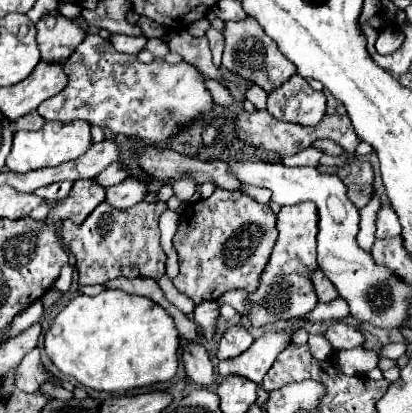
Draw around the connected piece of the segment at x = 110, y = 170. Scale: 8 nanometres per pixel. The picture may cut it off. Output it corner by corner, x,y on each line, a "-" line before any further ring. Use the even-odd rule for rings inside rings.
112,162
104,172
100,172
94,180
102,186
114,186
114,184
120,184
124,178
128,178
130,172
126,168
124,162

